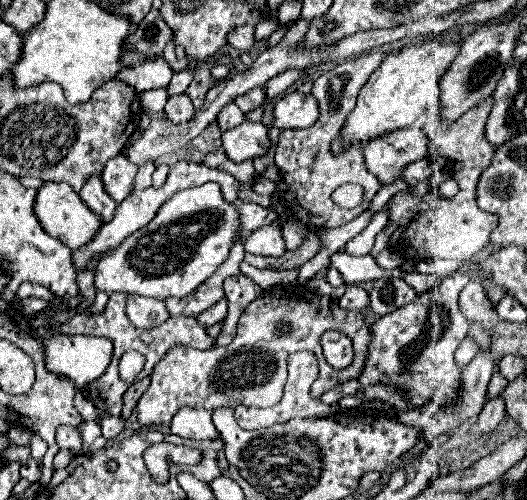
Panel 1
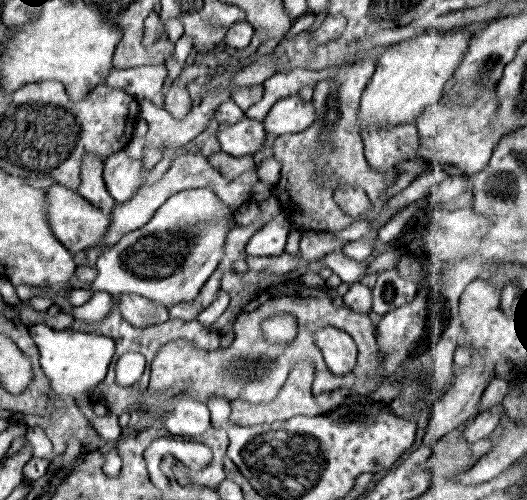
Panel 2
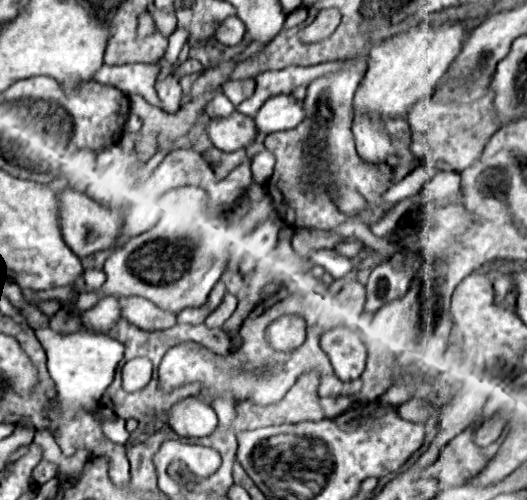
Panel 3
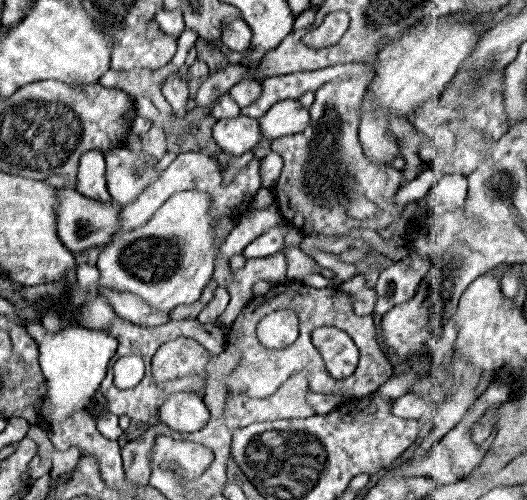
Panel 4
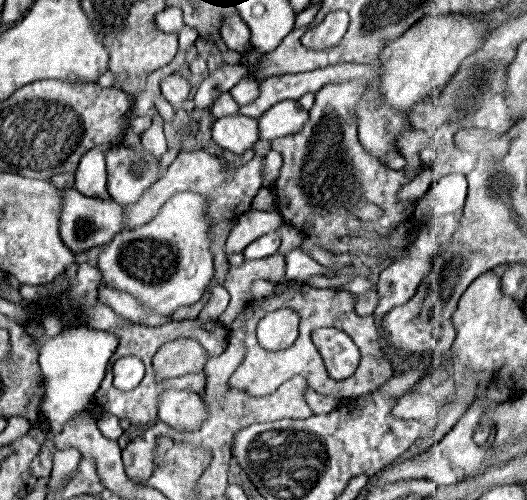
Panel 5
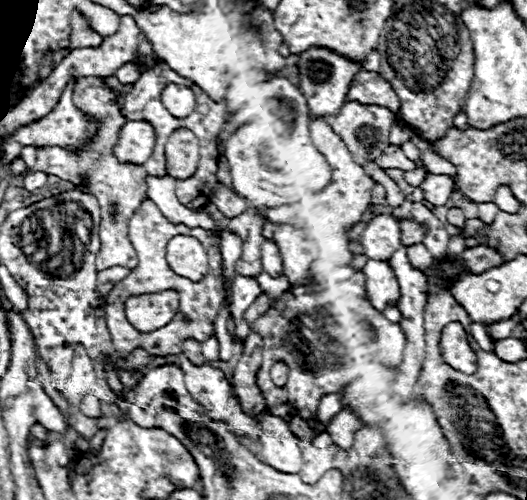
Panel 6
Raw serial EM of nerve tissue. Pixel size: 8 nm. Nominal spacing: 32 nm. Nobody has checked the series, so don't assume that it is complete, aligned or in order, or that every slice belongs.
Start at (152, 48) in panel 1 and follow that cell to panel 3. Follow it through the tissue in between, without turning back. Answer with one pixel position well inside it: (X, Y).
(147, 27)

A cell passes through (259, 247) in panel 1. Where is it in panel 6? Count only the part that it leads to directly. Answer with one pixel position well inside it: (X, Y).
(272, 264)

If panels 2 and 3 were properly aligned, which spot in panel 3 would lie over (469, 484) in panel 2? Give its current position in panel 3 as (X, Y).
(476, 488)

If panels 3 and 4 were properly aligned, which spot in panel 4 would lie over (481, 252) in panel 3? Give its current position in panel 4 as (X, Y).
(488, 256)

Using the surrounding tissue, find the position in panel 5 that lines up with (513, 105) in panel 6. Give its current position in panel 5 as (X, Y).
(76, 32)

